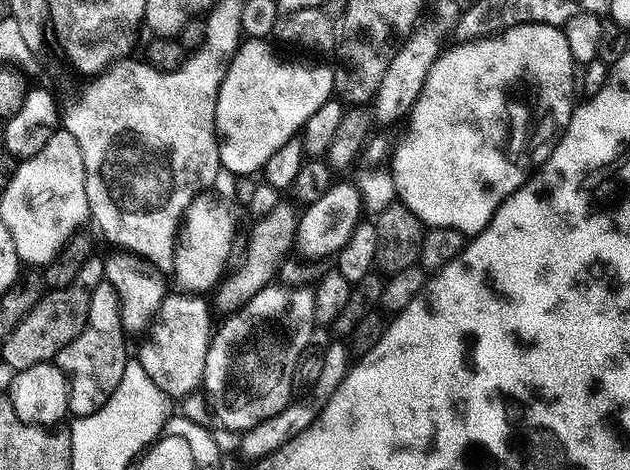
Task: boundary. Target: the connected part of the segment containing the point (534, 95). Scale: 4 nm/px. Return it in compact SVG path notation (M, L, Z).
M526 22L520 26L514 26L508 30L502 30L497 36L489 38L474 38L471 42L459 42L442 51L438 60L429 68L429 76L425 76L425 88L421 88L421 96L417 96L415 106L411 109L406 119L407 131L391 158L389 169L392 174L393 184L396 186L397 198L402 205L409 208L422 220L424 227L453 228L464 236L474 236L481 233L487 227L489 220L497 212L497 208L517 188L527 183L528 178L544 166L549 156L555 151L555 145L559 143L559 137L567 130L571 119L571 111L577 105L577 63L569 52L569 44L565 41L562 29L558 26L541 24L540 22Z

